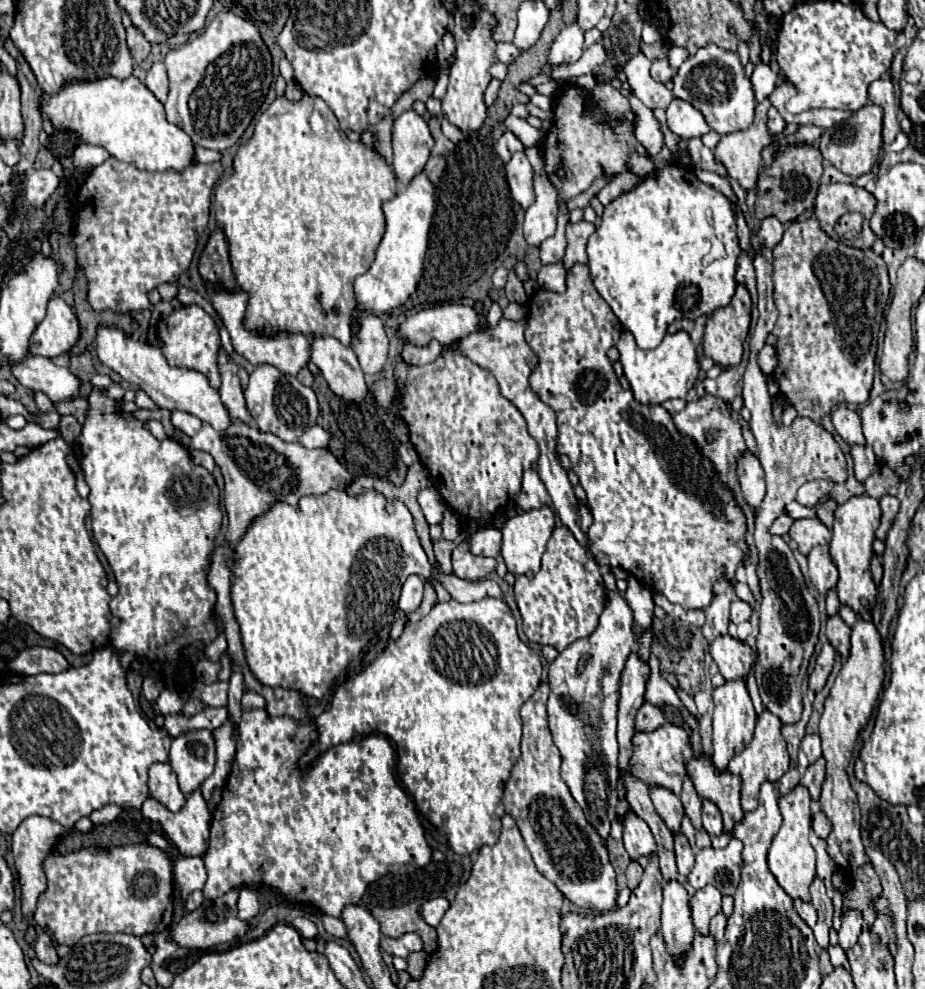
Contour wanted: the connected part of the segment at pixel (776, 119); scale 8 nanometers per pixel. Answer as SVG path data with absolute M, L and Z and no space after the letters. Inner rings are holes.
M771 106L769 110L767 110L767 128L769 128L769 132L773 132L773 134L777 134L777 132L781 132L783 128L785 128L785 120L781 118L781 114L777 112L777 108L775 106Z

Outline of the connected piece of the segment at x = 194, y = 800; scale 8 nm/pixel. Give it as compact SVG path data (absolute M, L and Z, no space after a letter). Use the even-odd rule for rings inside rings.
M193 792L179 812L169 812L163 804L147 798L141 806L145 818L163 826L167 838L177 846L181 856L203 856L209 842L211 814L201 792Z

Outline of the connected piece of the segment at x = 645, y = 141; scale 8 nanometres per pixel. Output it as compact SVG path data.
M612 79L611 85L629 100L631 108L637 116L638 124L635 129L637 140L647 148L649 154L659 154L659 150L663 148L663 132L661 132L659 120L653 116L653 112L635 95L627 90L623 90L620 80Z

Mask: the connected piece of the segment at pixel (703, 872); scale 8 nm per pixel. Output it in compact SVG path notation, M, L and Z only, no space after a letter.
M731 838L731 842L721 848L703 848L695 856L695 866L689 872L689 884L699 890L707 884L713 884L721 894L733 896L737 890L737 884L741 880L741 858L743 844L737 838Z

